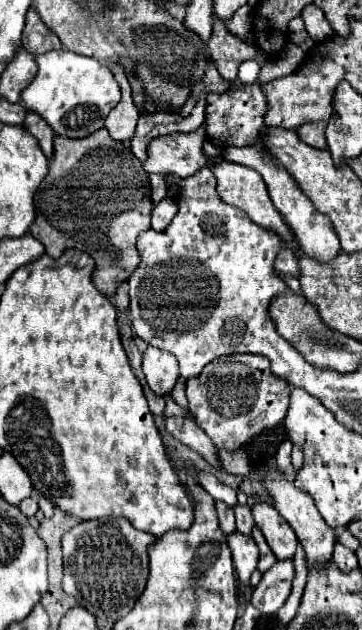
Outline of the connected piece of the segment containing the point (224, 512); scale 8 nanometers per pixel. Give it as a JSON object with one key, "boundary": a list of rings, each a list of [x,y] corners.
{"boundary":[[[217,502],[215,504],[215,510],[217,510],[217,516],[219,516],[219,528],[229,536],[235,532],[235,514],[233,514],[233,508],[227,506],[225,502]]]}

